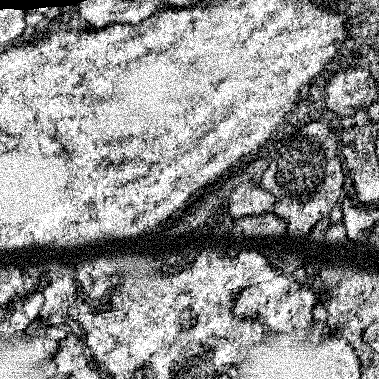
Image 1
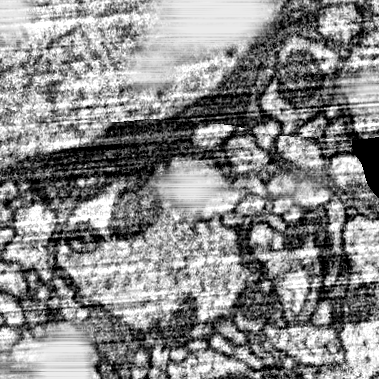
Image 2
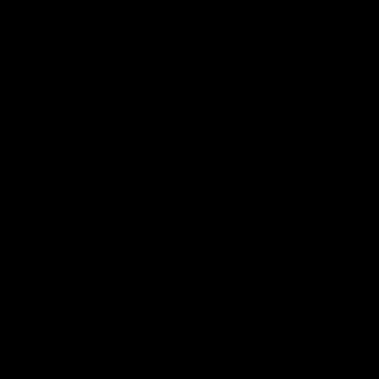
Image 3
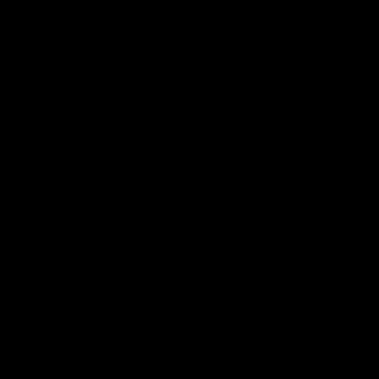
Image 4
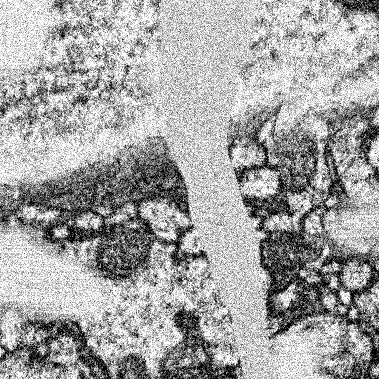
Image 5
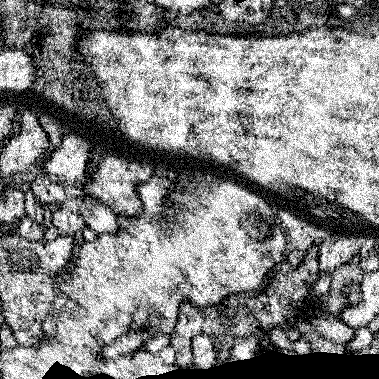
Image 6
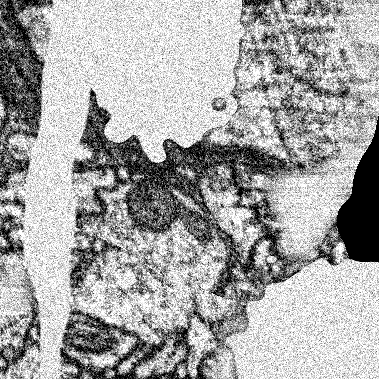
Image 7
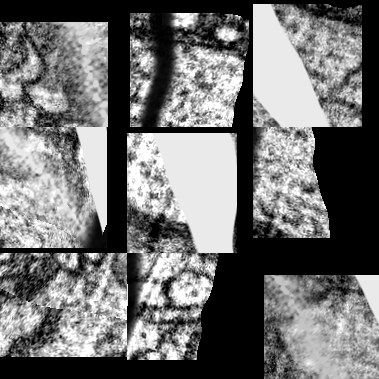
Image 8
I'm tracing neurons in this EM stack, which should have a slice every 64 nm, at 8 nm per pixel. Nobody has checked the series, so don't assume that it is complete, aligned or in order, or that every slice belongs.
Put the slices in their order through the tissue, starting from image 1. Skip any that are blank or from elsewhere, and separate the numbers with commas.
1, 5, 8, 2, 6, 7

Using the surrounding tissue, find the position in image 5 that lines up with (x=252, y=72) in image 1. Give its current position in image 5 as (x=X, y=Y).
(x=303, y=62)

